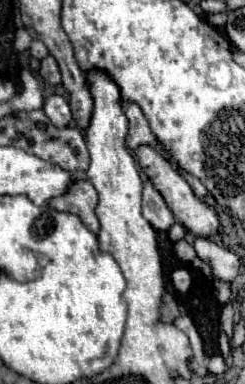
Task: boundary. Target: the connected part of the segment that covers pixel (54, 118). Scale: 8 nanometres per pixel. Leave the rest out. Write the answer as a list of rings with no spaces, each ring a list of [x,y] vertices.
[[[51,95],[51,97],[45,101],[43,111],[45,111],[45,115],[49,115],[49,119],[51,119],[51,123],[53,123],[55,127],[67,127],[67,125],[73,121],[69,103],[67,103],[67,99],[61,97],[61,95]]]

